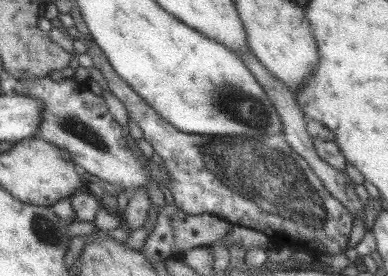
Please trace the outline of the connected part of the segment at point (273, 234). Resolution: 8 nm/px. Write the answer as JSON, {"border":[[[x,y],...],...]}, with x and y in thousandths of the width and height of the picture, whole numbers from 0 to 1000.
{"border":[[[237,156],[232,178],[222,163],[222,192],[235,203],[235,239],[265,268],[276,312],[291,348],[322,384],[332,424],[366,475],[369,504],[387,522],[397,554],[418,580],[418,609],[436,641],[430,670],[433,721],[479,775],[521,775],[534,768],[598,815],[644,822],[680,848],[693,848],[688,902],[716,913],[729,891],[796,917],[802,928],[845,942],[853,920],[884,913],[894,891],[897,848],[912,793],[881,750],[835,670],[814,645],[804,612],[789,598],[768,558],[747,540],[732,511],[727,478],[716,489],[665,507],[644,500],[572,500],[534,489],[477,486],[412,428],[289,250],[271,196]]]}

